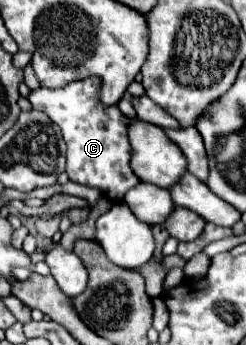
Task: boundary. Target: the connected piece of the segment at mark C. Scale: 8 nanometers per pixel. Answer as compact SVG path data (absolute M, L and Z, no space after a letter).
M82 79L68 83L60 89L38 87L28 93L28 101L34 109L44 111L64 135L68 145L66 151L66 173L70 181L90 185L100 189L110 201L122 201L126 189L138 185L138 177L130 169L130 143L128 143L128 123L118 111L118 107L106 107L98 101L100 81L98 79Z

